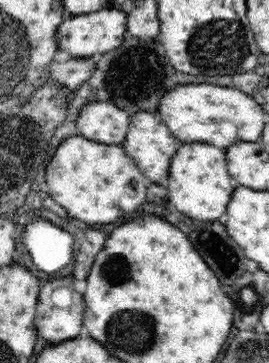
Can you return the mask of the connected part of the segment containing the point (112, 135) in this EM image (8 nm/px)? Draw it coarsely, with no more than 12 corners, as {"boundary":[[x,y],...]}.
{"boundary":[[108,101],[77,114],[80,135],[121,145],[131,114]]}

